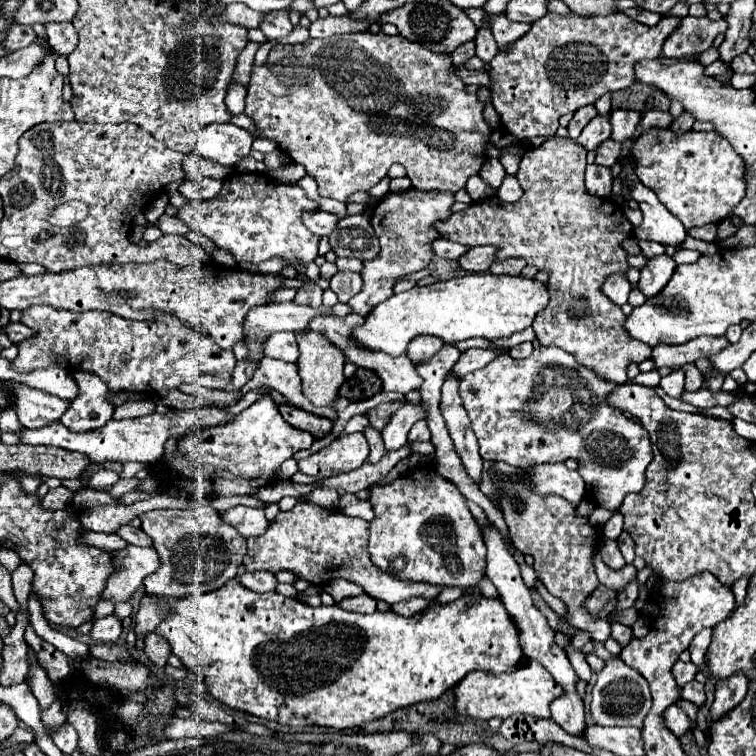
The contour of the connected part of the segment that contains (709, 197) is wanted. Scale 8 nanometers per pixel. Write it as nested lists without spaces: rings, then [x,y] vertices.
[[[651,129],[647,133],[641,133],[631,143],[631,161],[635,163],[635,175],[639,181],[657,193],[659,201],[667,207],[671,215],[675,215],[685,229],[703,227],[709,223],[719,223],[725,217],[733,213],[733,209],[739,205],[739,201],[745,197],[745,161],[735,153],[735,149],[715,131],[689,131],[689,133],[673,133],[671,129]]]

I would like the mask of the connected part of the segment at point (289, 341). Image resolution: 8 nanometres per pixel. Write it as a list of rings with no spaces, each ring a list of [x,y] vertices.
[[[273,333],[265,341],[263,353],[265,353],[265,357],[271,357],[271,359],[297,363],[299,349],[297,349],[297,341],[295,341],[295,333]]]

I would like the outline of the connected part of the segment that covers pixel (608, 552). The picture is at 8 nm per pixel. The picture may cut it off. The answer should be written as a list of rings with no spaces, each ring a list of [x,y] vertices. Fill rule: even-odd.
[[[605,539],[603,545],[601,545],[601,549],[599,549],[599,553],[601,553],[603,563],[605,563],[609,569],[623,569],[625,559],[623,559],[623,555],[621,555],[621,551],[619,551],[619,547],[617,547],[615,541]]]

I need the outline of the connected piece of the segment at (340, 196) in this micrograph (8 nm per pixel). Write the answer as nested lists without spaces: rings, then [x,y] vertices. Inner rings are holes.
[[[347,33],[347,35],[333,35],[327,39],[307,39],[305,43],[297,45],[277,45],[271,49],[267,61],[261,67],[253,67],[251,81],[247,85],[247,105],[245,105],[245,115],[253,119],[255,123],[255,133],[253,137],[263,137],[275,141],[295,163],[301,163],[311,177],[317,179],[319,183],[319,195],[345,201],[349,195],[357,191],[367,191],[373,185],[377,185],[385,175],[387,169],[393,163],[401,163],[407,169],[407,177],[411,179],[413,187],[419,191],[453,191],[457,193],[459,189],[465,187],[467,179],[471,175],[477,175],[481,171],[481,165],[485,163],[485,145],[491,135],[491,127],[487,125],[483,117],[485,105],[479,101],[475,93],[465,91],[465,83],[457,77],[455,65],[449,55],[437,55],[413,41],[407,41],[405,37],[397,35],[385,35],[385,33]]]

